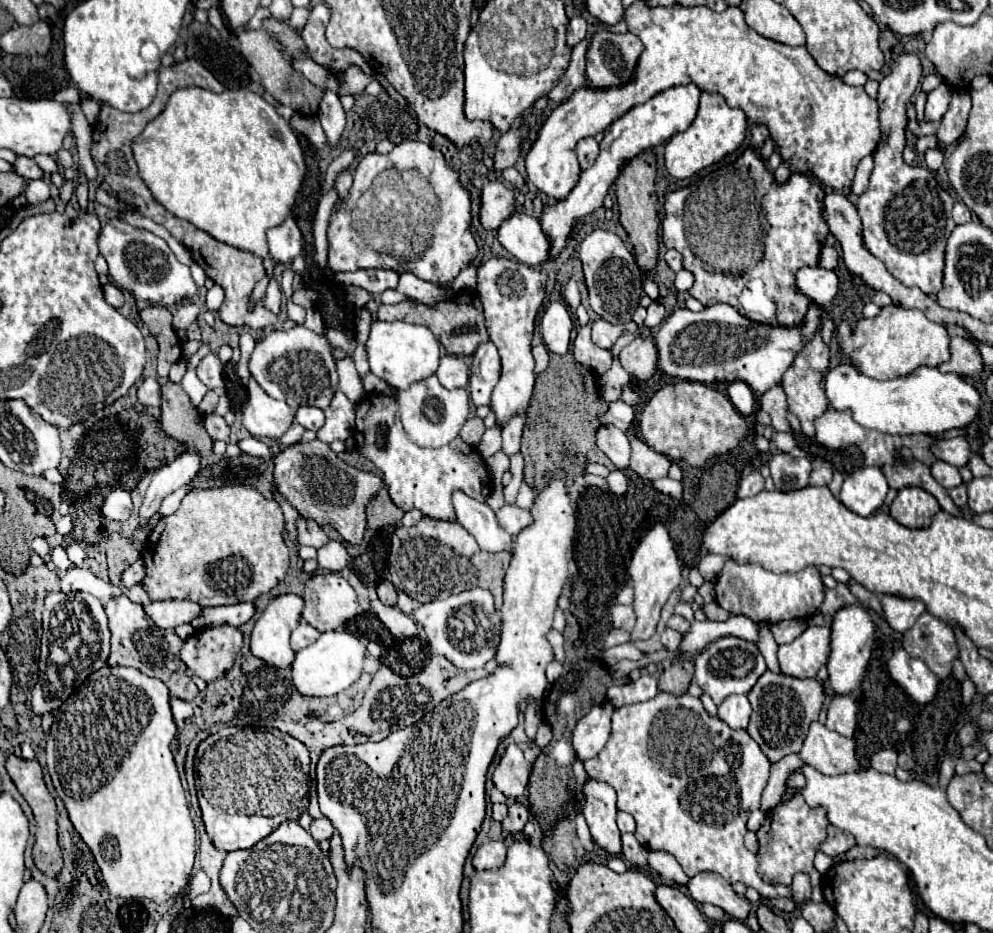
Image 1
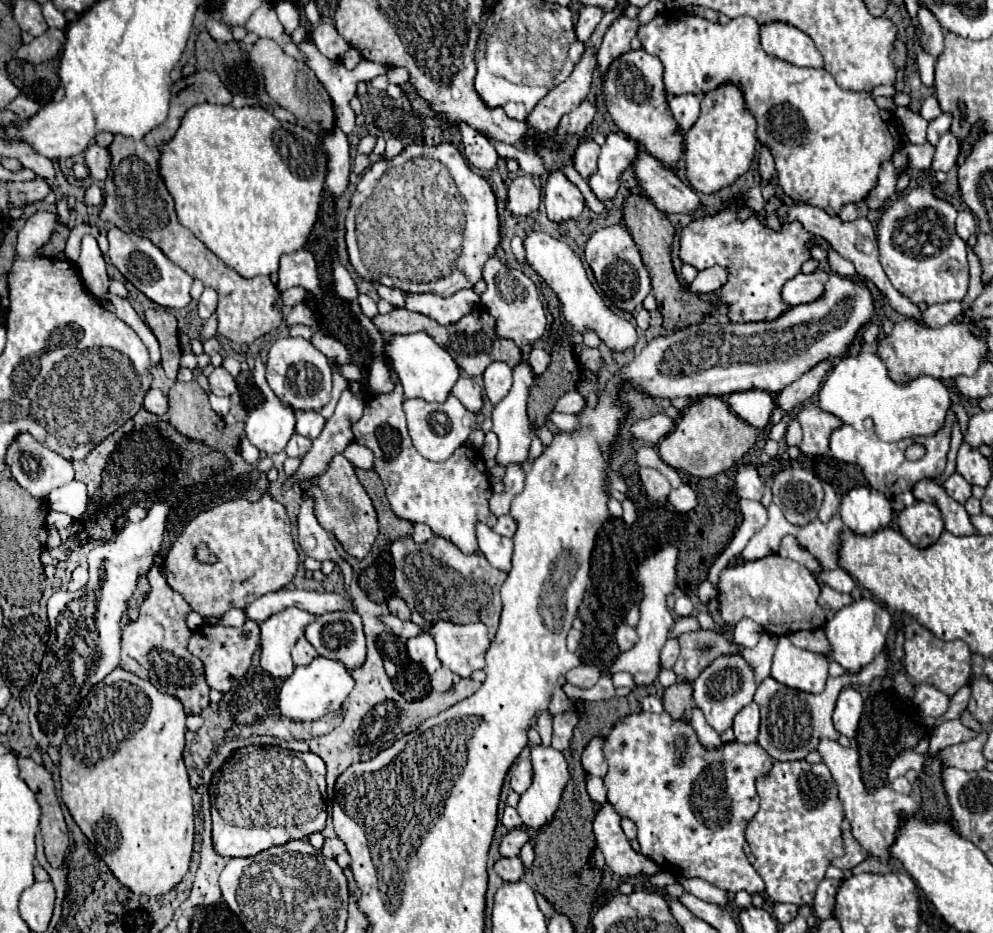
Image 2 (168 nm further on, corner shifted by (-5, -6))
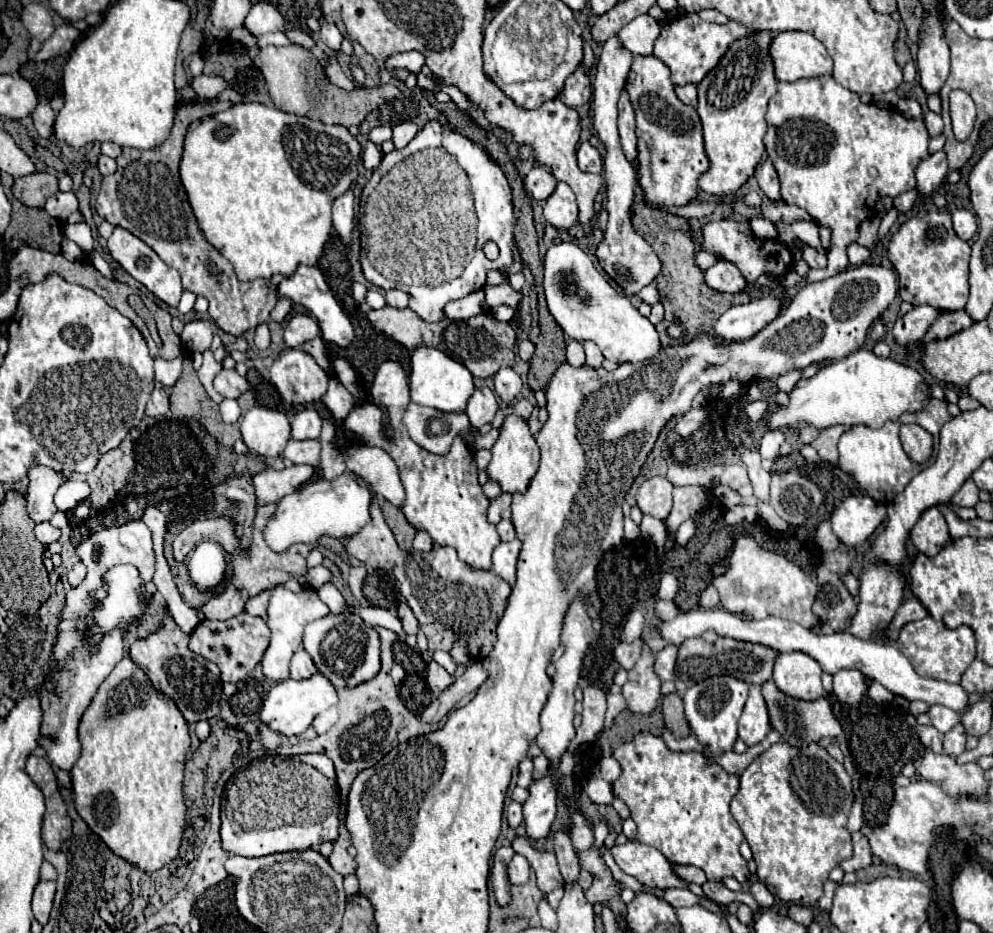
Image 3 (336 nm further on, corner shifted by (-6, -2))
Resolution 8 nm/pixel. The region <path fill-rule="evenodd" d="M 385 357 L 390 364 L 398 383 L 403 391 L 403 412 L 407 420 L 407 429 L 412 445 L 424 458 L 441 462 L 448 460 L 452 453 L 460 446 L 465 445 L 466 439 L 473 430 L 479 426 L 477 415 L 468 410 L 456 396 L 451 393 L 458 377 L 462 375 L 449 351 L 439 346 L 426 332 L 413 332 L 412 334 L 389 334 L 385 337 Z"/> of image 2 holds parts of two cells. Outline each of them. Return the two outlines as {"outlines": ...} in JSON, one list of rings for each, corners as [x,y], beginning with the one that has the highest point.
{"outlines":[[[[426,332],[389,334],[385,337],[385,357],[390,364],[405,399],[422,398],[428,402],[441,402],[451,394],[452,387],[462,375],[449,351],[439,346]]],[[[452,393],[441,402],[428,402],[422,398],[404,399],[403,412],[412,445],[421,456],[434,462],[448,460],[458,447],[465,445],[469,434],[479,426],[477,415]]]]}

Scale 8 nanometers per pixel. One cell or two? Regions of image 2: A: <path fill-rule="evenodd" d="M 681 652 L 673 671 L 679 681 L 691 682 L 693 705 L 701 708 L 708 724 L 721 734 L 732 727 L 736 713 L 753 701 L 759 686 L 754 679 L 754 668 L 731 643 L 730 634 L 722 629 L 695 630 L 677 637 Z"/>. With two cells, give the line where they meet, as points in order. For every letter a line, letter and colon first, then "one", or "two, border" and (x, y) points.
A: two, border (737, 650), (717, 656), (691, 683)

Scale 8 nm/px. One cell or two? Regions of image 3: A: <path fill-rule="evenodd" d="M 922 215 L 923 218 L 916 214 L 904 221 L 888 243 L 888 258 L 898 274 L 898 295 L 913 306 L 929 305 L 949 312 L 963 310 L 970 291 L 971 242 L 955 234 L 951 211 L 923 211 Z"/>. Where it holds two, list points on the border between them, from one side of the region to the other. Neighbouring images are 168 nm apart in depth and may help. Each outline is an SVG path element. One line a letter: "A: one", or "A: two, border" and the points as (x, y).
A: one

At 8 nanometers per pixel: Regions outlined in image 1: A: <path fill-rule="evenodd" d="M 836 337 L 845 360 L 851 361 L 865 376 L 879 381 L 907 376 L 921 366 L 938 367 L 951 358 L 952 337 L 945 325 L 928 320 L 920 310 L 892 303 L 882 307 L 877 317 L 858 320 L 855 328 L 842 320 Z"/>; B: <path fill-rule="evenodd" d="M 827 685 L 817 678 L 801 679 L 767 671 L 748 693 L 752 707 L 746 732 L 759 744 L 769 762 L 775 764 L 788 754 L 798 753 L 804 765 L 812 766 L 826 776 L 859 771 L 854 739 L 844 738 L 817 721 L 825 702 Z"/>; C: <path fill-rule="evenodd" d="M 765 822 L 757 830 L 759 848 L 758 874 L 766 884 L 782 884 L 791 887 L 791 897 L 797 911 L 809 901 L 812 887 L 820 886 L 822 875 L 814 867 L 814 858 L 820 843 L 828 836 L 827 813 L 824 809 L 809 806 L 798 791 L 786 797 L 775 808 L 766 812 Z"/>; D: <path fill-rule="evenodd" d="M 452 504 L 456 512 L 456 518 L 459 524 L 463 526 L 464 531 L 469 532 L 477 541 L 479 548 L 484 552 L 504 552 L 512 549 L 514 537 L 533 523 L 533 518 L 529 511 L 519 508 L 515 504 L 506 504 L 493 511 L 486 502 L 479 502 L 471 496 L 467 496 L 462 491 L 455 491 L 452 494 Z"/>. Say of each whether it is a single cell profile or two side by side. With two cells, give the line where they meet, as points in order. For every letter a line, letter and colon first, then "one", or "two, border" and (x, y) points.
A: one
B: two, border (816, 721), (809, 725), (798, 752)
C: two, border (790, 885), (793, 876), (797, 872), (803, 872), (808, 877), (812, 886)
D: two, border (494, 511), (496, 521), (513, 537)

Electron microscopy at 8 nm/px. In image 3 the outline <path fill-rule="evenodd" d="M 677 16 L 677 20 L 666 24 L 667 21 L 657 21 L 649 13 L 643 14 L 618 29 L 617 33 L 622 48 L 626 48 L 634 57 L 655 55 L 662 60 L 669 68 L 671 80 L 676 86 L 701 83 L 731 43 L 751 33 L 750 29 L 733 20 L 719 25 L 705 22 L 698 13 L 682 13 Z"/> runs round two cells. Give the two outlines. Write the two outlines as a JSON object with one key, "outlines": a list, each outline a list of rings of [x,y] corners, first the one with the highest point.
{"outlines":[[[[649,13],[643,14],[618,29],[617,39],[621,40],[622,48],[626,48],[634,57],[652,56],[662,25],[663,22],[655,20]]],[[[682,13],[677,16],[679,18],[669,24],[663,22],[660,35],[654,43],[654,55],[669,68],[671,80],[676,86],[701,83],[731,43],[751,33],[750,29],[733,20],[719,25],[705,22],[698,13]]]]}

